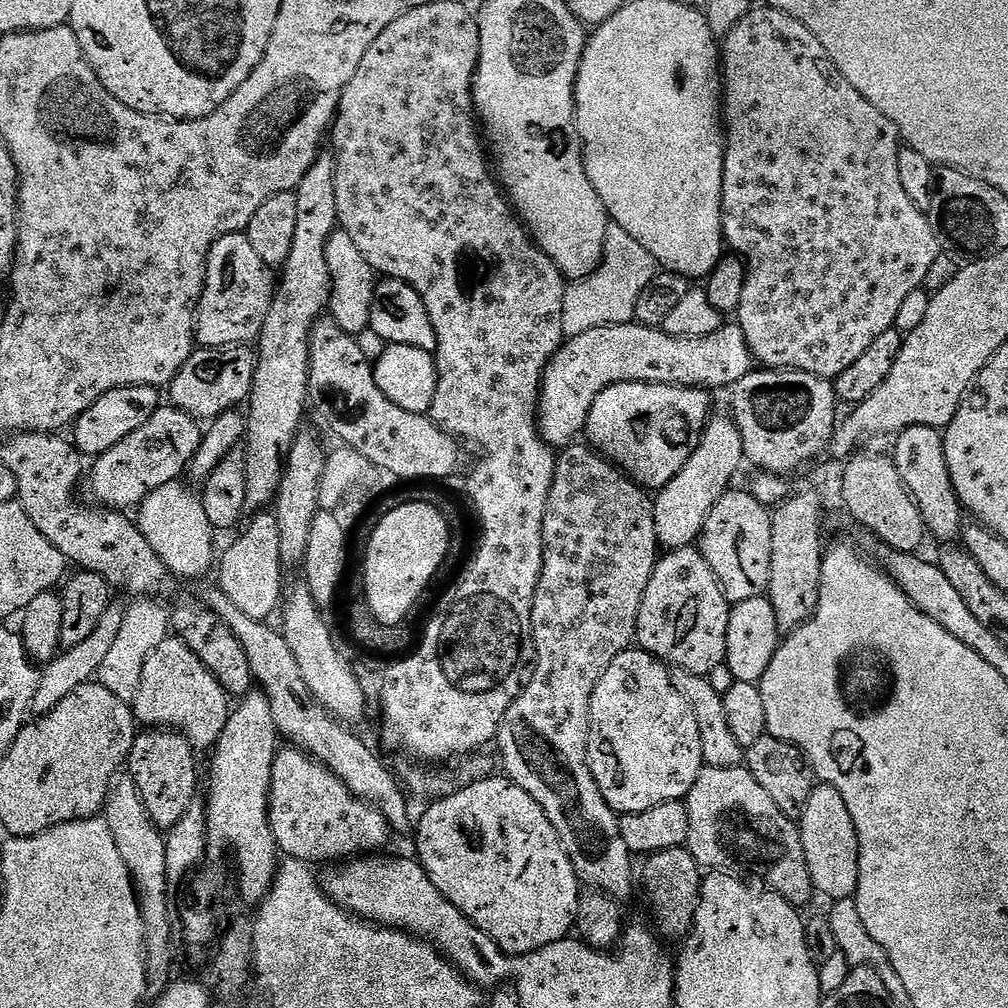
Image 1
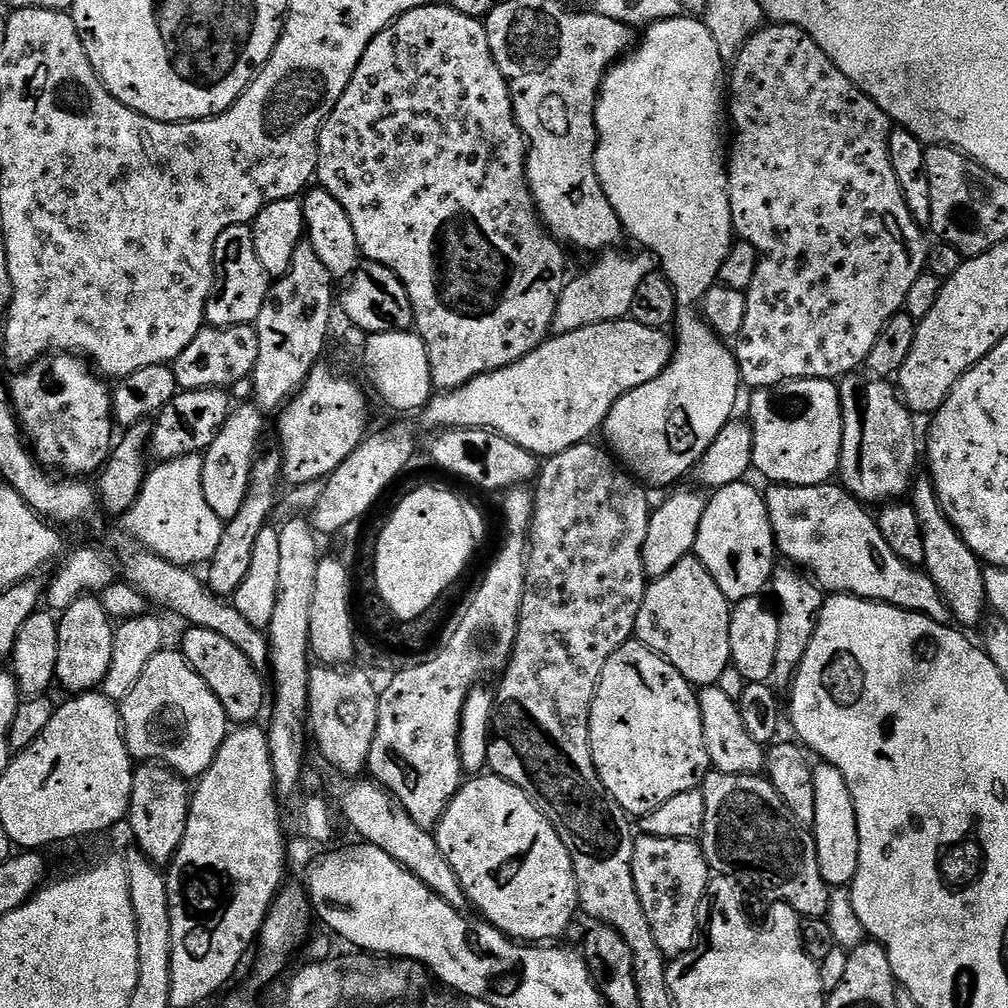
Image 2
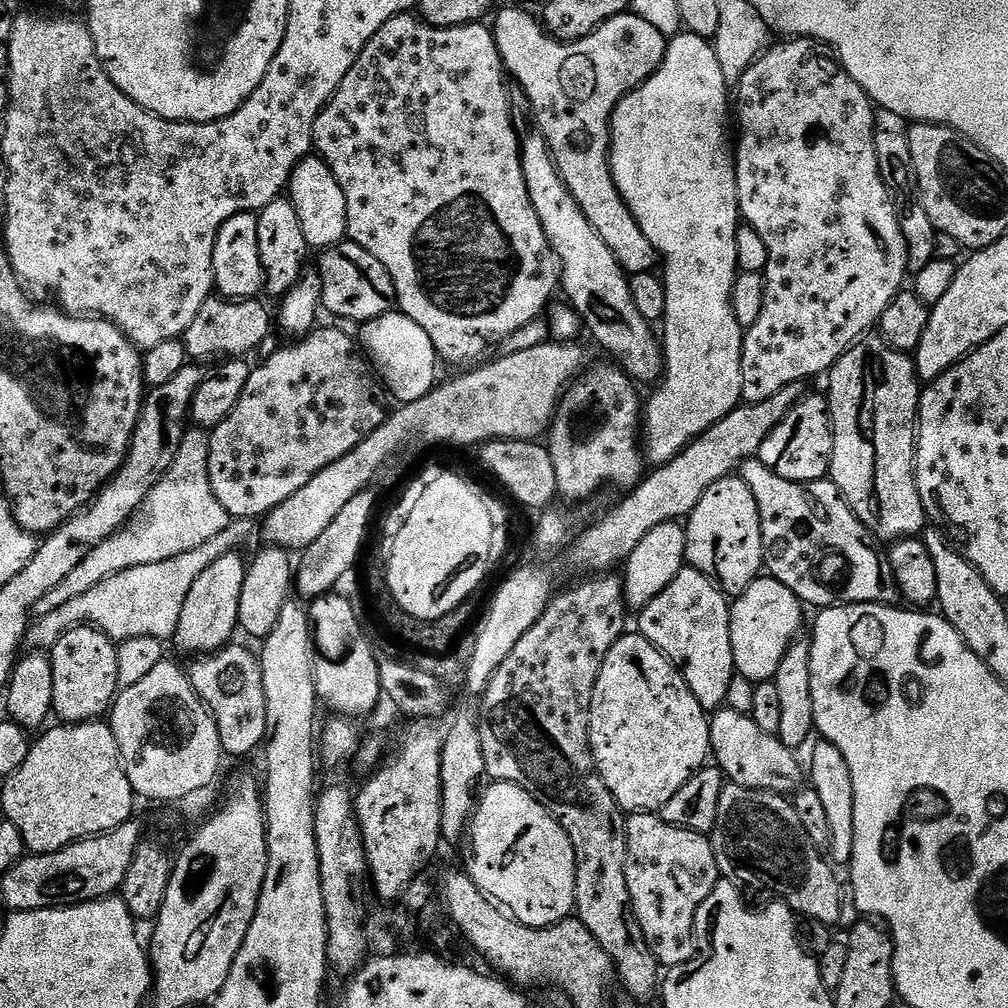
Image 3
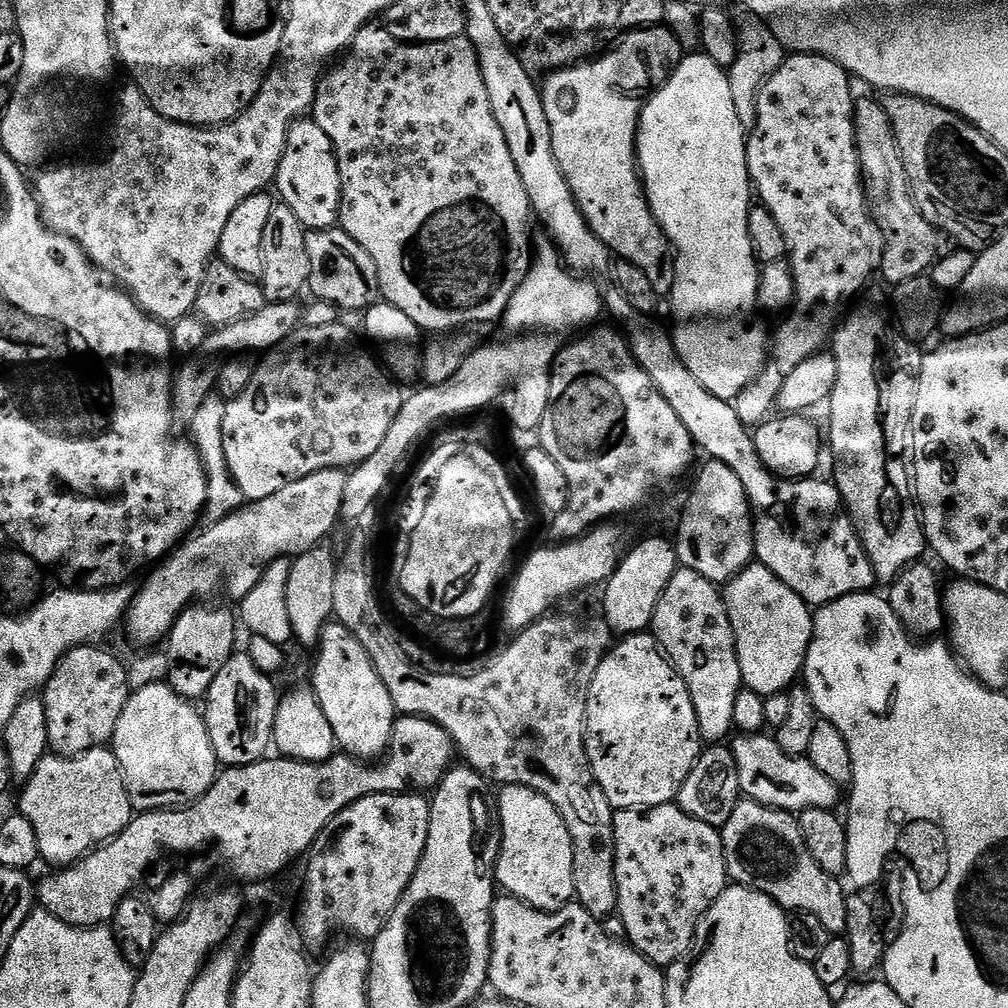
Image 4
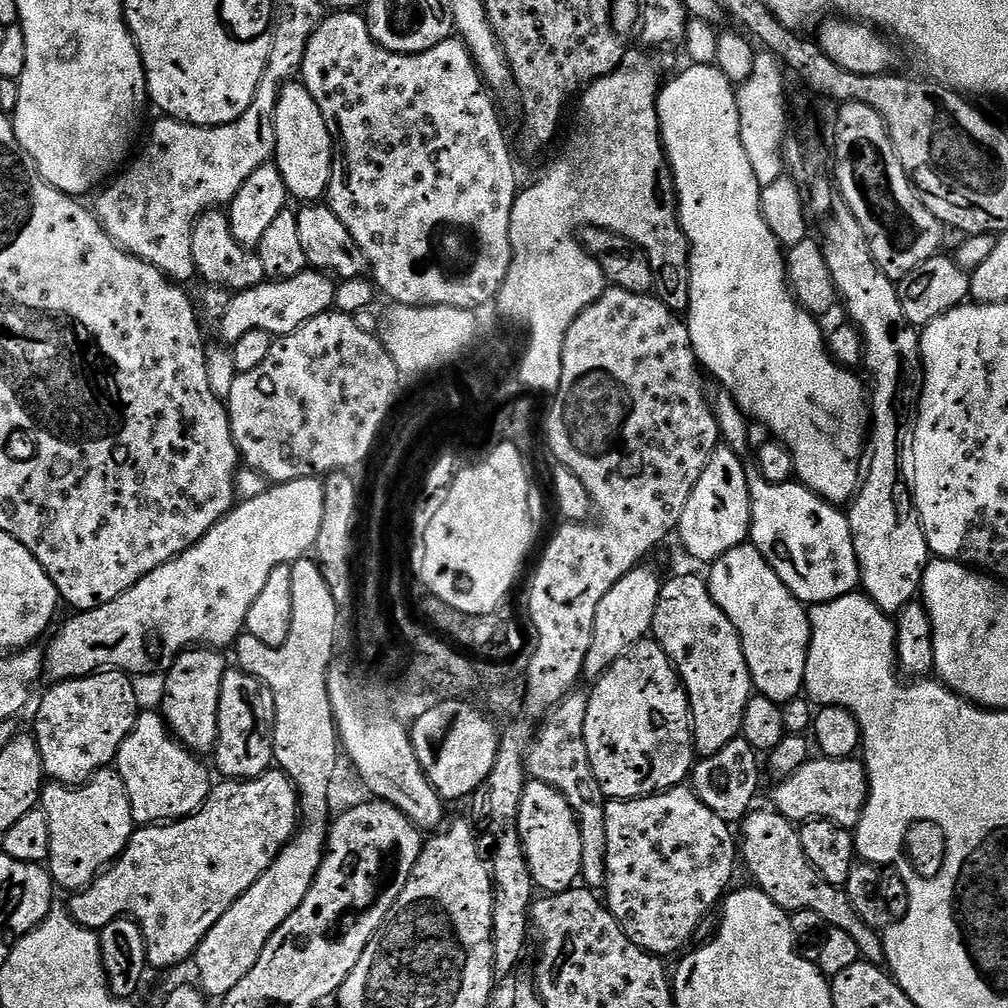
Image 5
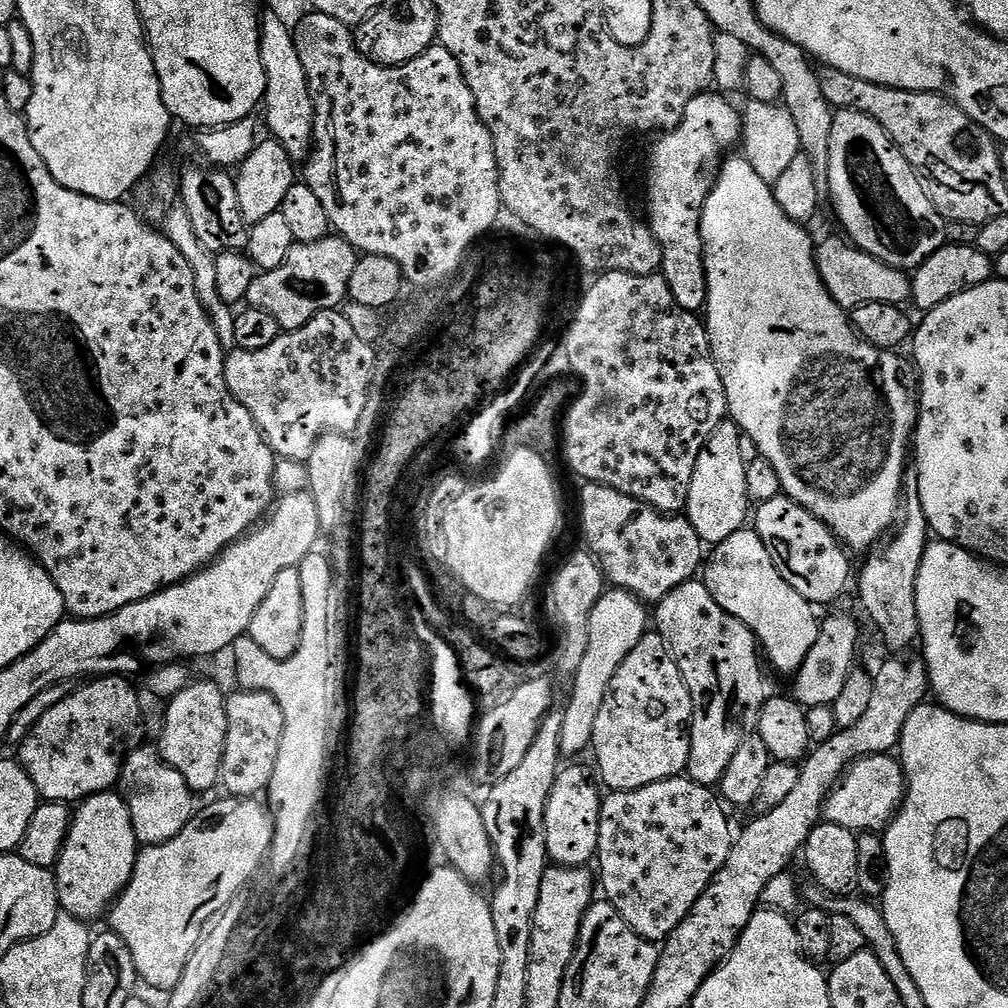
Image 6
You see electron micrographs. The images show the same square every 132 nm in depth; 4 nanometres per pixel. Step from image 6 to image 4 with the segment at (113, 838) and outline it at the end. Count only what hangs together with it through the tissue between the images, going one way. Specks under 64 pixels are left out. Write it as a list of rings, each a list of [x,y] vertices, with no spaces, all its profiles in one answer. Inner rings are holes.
[[[105,746],[102,748],[95,748],[89,752],[83,752],[77,756],[57,756],[55,754],[49,754],[42,758],[42,762],[38,762],[38,766],[34,770],[34,774],[28,779],[23,781],[22,788],[24,793],[20,796],[20,808],[18,808],[19,815],[30,818],[30,826],[34,826],[34,834],[38,834],[38,850],[40,851],[40,860],[43,863],[52,865],[48,866],[67,866],[75,864],[77,860],[81,860],[82,857],[88,855],[93,848],[100,847],[101,844],[108,843],[118,833],[122,831],[124,827],[133,818],[134,809],[130,798],[128,797],[128,791],[124,785],[124,775],[120,773],[120,767],[116,761],[116,755],[112,753],[111,747]]]

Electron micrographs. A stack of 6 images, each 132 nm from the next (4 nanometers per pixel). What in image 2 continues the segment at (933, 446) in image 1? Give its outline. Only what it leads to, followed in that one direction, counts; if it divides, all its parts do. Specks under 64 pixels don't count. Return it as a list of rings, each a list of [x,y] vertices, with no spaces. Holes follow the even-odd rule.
[[[917,479],[910,489],[910,503],[918,518],[918,526],[922,526],[922,542],[926,546],[923,571],[927,572],[934,586],[938,586],[945,604],[952,611],[953,621],[957,625],[965,624],[960,625],[965,629],[974,627],[976,623],[977,627],[985,619],[988,608],[982,562],[976,557],[974,550],[966,546],[962,534],[958,534],[950,518],[946,518],[931,479],[923,479]]]

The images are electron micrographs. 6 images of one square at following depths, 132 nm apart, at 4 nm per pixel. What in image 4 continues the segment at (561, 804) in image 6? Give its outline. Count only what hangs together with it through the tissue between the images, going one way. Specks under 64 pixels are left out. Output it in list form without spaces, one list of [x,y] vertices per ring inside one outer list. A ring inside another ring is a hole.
[[[505,784],[500,792],[500,853],[494,859],[494,879],[507,895],[524,904],[537,908],[539,912],[556,912],[573,903],[574,890],[574,846],[562,814],[542,794],[521,784]]]

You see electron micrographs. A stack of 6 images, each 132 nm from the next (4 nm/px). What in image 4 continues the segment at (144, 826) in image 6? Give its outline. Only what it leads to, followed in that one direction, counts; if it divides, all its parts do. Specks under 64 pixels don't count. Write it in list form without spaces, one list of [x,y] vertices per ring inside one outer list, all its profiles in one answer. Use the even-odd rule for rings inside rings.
[[[167,682],[142,686],[129,695],[122,718],[114,726],[110,747],[137,813],[195,804],[208,793],[218,775],[218,761],[201,709],[179,696]]]

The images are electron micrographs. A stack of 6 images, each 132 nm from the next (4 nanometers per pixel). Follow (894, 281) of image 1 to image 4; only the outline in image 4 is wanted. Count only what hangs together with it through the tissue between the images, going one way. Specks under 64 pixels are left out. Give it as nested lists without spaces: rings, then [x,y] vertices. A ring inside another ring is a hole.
[[[798,52],[784,59],[781,68],[775,70],[774,74],[770,74],[768,80],[761,85],[757,94],[757,118],[747,133],[748,176],[753,182],[754,192],[758,197],[759,203],[764,208],[770,210],[770,214],[774,214],[774,222],[778,222],[778,230],[782,230],[782,234],[786,238],[786,246],[788,247],[786,260],[792,269],[796,298],[790,311],[783,317],[785,320],[777,326],[776,336],[774,332],[774,335],[771,337],[770,359],[765,363],[763,370],[738,393],[735,400],[731,401],[734,406],[734,414],[738,414],[738,419],[750,430],[759,428],[760,425],[769,420],[776,408],[778,390],[782,390],[782,382],[786,382],[786,378],[790,378],[790,373],[794,371],[794,366],[799,366],[800,363],[806,362],[806,358],[810,358],[815,352],[821,351],[829,343],[830,334],[836,331],[842,317],[845,315],[846,307],[844,308],[844,303],[851,296],[858,295],[867,286],[868,279],[880,272],[884,243],[872,213],[868,210],[868,200],[864,197],[864,179],[860,176],[860,151],[856,148],[856,127],[852,121],[856,113],[856,100],[854,95],[852,96],[851,82],[853,83],[847,70],[828,56],[815,56],[812,52]]]

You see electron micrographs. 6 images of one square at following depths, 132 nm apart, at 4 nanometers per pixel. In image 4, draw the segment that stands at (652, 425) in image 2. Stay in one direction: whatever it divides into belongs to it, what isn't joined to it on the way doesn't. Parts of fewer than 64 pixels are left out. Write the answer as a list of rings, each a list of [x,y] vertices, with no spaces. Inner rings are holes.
[[[703,54],[685,55],[680,63],[673,67],[668,79],[657,88],[660,89],[649,100],[646,100],[640,109],[640,120],[636,127],[636,163],[640,165],[640,178],[644,182],[644,193],[650,202],[650,210],[656,221],[662,226],[662,230],[668,235],[668,243],[672,246],[676,261],[676,281],[670,293],[672,316],[676,319],[676,328],[674,327],[676,353],[682,358],[682,362],[688,367],[690,374],[694,374],[694,378],[698,378],[698,382],[702,382],[702,386],[706,386],[706,390],[710,390],[710,394],[731,402],[763,370],[770,356],[769,333],[764,333],[763,326],[752,317],[752,311],[757,311],[758,308],[756,295],[758,294],[761,265],[756,259],[755,250],[752,249],[752,239],[748,229],[748,212],[754,206],[754,185],[748,176],[746,129],[739,121],[738,113],[734,108],[727,71],[719,68],[709,56]]]

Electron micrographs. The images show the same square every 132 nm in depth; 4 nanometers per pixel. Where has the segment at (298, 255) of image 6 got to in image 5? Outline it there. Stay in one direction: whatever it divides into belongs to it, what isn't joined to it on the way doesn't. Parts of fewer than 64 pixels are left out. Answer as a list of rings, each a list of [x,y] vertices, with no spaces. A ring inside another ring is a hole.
[[[305,270],[294,274],[294,278],[274,280],[254,286],[250,290],[242,290],[233,295],[226,314],[218,322],[220,336],[229,345],[238,342],[242,334],[250,330],[266,330],[273,338],[289,336],[298,330],[310,318],[318,318],[318,314],[329,311],[335,302],[337,281],[331,275],[319,270]]]

